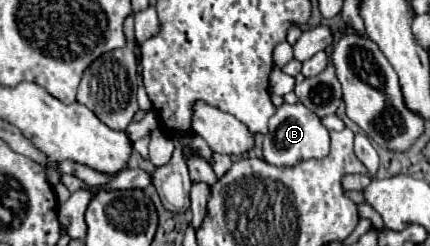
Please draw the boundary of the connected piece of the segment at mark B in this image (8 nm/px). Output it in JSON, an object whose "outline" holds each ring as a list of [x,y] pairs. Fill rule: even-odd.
{"outline":[[[301,102],[283,104],[269,120],[269,132],[263,138],[263,156],[273,166],[293,166],[309,158],[325,158],[329,154],[329,130],[321,124],[319,116],[305,108]]]}

